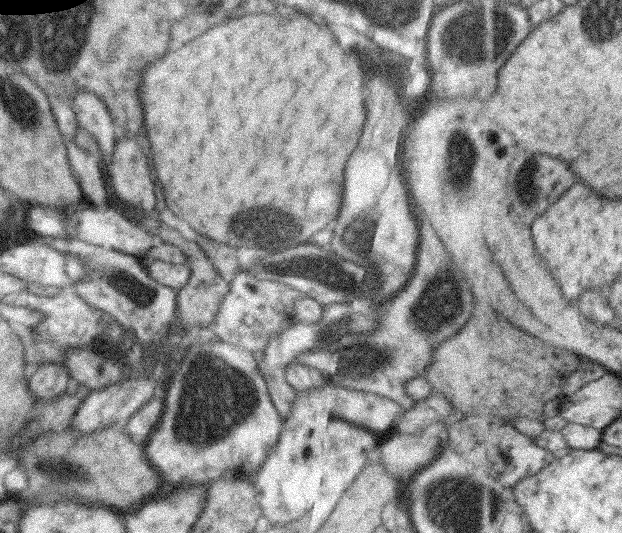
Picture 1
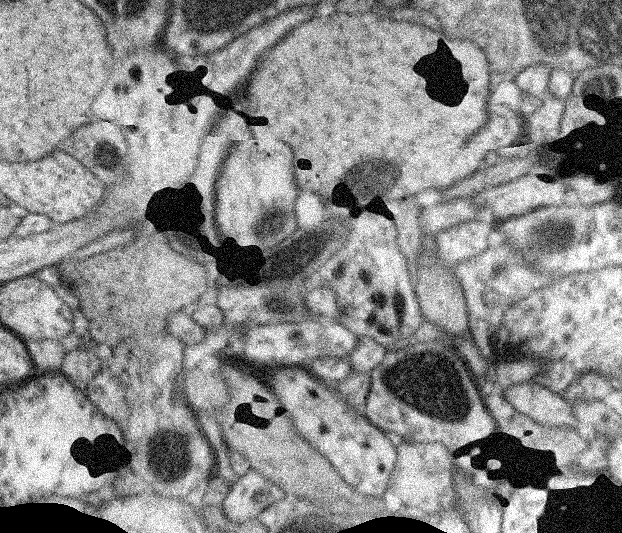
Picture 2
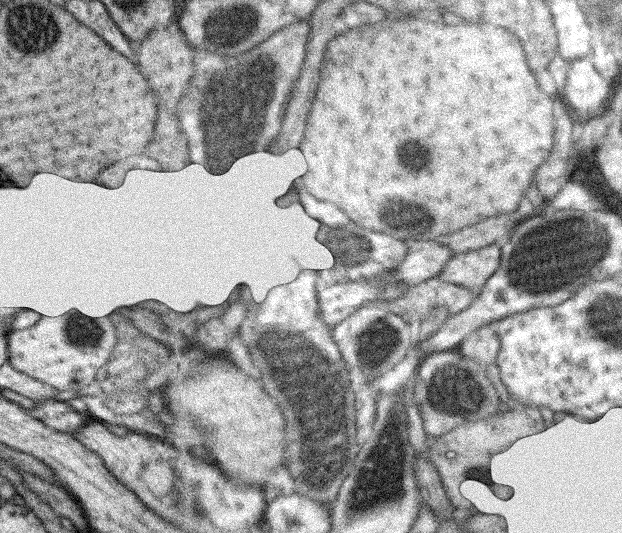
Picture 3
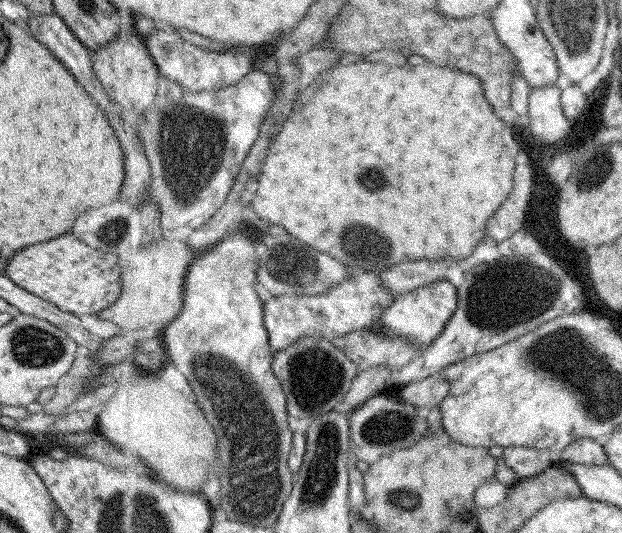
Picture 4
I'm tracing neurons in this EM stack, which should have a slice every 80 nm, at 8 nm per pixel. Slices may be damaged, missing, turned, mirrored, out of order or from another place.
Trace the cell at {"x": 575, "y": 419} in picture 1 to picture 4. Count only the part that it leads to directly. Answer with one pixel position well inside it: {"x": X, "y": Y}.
{"x": 27, "y": 354}

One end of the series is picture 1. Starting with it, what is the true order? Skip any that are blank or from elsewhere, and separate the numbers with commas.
1, 2, 3, 4

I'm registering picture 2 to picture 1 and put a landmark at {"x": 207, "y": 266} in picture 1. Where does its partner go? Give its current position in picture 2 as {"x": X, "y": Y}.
{"x": 427, "y": 222}

